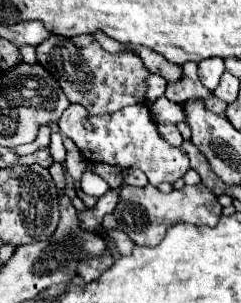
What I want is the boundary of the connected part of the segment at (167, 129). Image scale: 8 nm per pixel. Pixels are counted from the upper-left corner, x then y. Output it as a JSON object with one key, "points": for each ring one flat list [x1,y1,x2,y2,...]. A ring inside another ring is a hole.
{"points":[[161,123,161,125,159,125,159,135,161,135,167,143,171,143,173,147,181,147,181,143,183,143,183,137,181,137,181,133,177,131,175,125]]}

